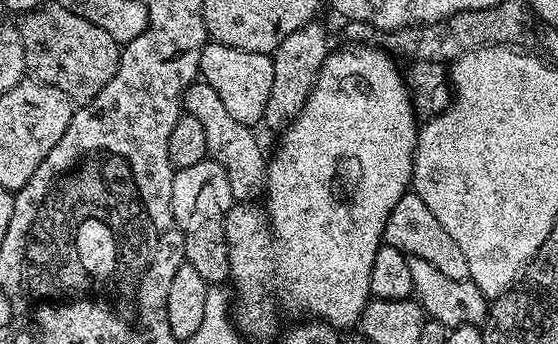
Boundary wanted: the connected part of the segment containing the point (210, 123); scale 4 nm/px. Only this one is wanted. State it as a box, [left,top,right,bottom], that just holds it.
[184,82,268,201]

